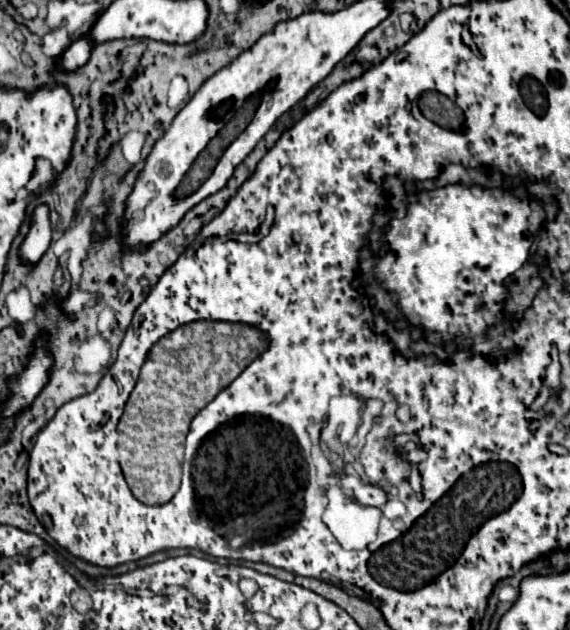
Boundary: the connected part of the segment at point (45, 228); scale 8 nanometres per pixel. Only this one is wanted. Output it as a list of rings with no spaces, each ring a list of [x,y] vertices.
[[[38,206],[34,212],[34,222],[30,234],[26,236],[24,244],[20,246],[20,256],[26,264],[36,264],[42,254],[50,246],[50,222],[48,222],[48,208]]]

